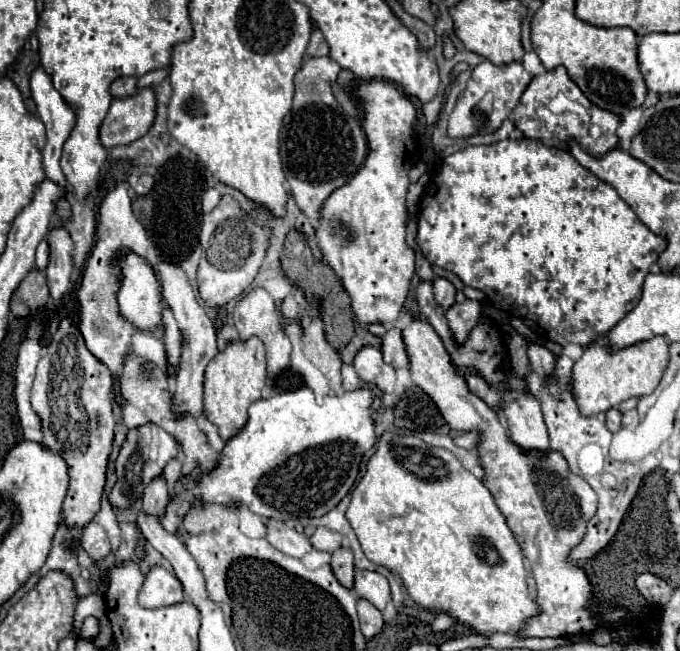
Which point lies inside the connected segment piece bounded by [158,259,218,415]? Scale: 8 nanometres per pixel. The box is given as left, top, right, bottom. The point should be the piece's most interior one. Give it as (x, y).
(197, 336)

